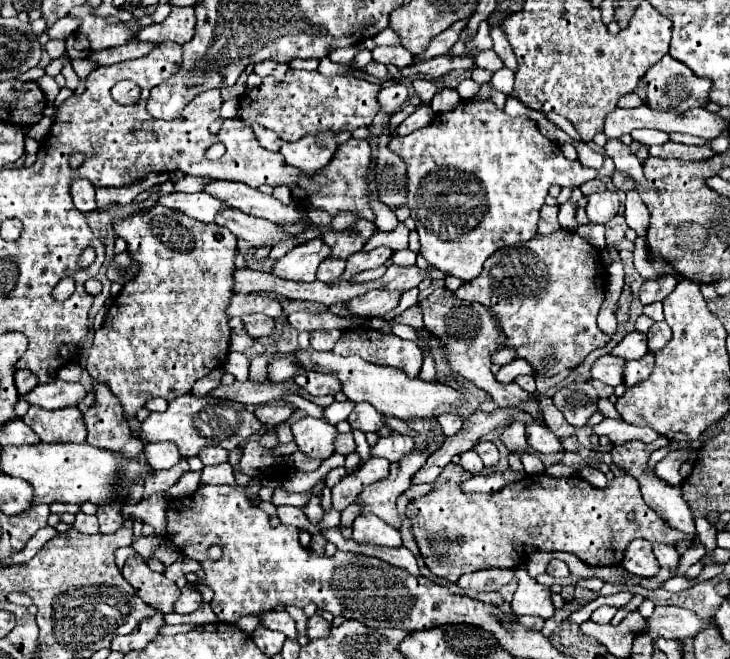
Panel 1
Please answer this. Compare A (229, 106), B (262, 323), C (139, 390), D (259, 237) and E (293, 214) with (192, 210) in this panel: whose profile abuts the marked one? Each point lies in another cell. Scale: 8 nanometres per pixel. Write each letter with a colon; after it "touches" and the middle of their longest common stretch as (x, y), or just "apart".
A: apart
B: apart
C: touches (184, 214)
D: touches (217, 213)
E: touches (215, 197)

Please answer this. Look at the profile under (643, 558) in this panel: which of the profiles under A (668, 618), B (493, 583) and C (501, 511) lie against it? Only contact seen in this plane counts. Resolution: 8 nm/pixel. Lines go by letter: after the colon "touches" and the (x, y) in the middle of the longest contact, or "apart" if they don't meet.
A: apart
B: apart
C: touches (631, 542)

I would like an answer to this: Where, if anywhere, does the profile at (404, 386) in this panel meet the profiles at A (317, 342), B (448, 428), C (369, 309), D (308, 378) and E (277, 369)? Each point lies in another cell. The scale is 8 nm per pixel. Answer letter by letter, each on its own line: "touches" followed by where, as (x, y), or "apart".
A: touches (319, 350)
B: touches (443, 411)
C: apart
D: touches (327, 373)
E: touches (298, 363)

